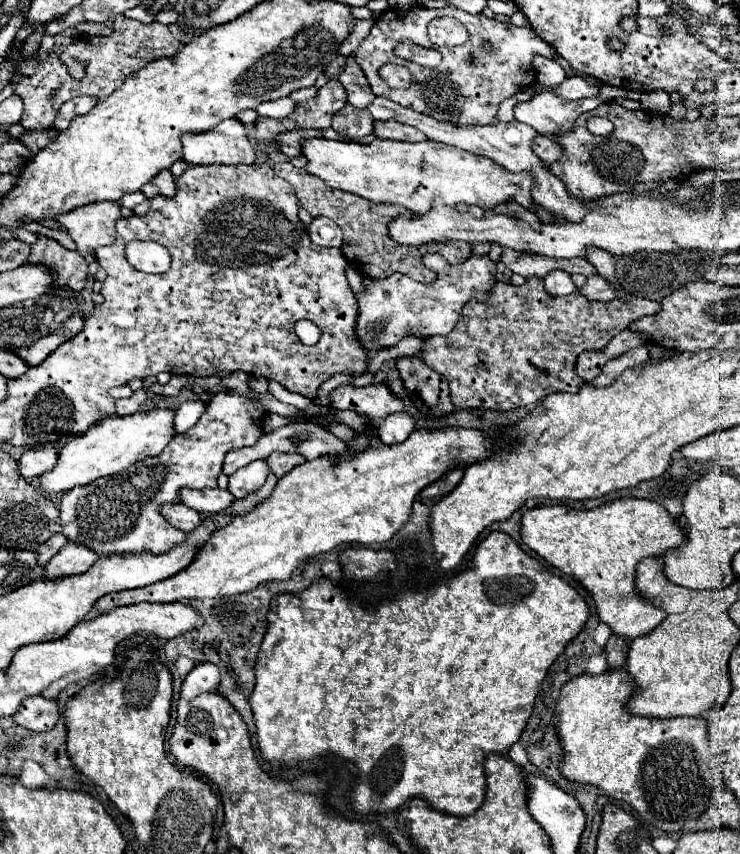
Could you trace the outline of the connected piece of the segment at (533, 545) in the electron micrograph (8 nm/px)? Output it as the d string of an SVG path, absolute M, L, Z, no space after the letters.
M622 497L622 499L608 501L600 505L598 509L590 509L590 511L576 511L564 505L532 507L522 515L522 541L536 555L546 559L552 567L560 569L566 575L576 577L592 593L598 607L598 617L602 623L610 625L614 633L634 639L634 637L650 633L664 619L664 611L656 609L650 601L644 601L644 597L638 593L634 585L636 565L646 557L658 557L666 553L668 549L682 545L686 541L686 535L676 523L676 519L672 519L670 513L662 505L654 501L646 501L646 499Z

